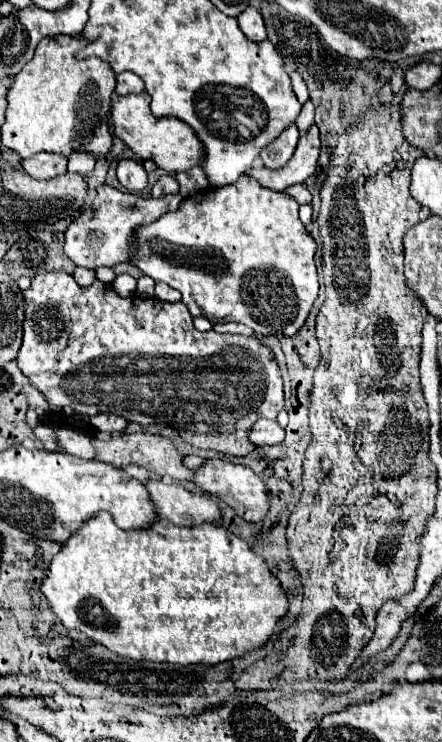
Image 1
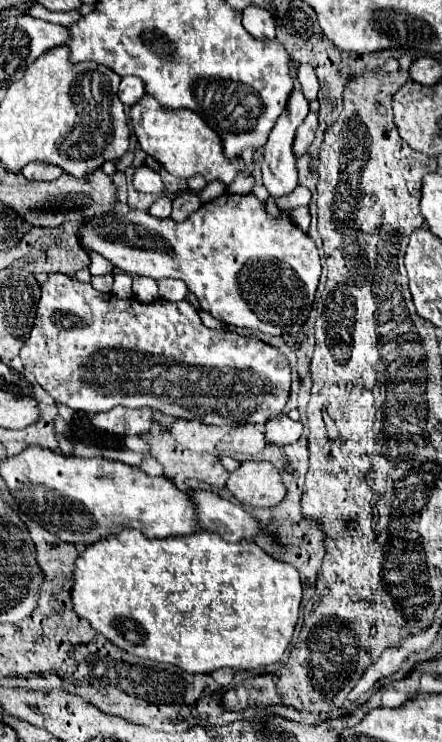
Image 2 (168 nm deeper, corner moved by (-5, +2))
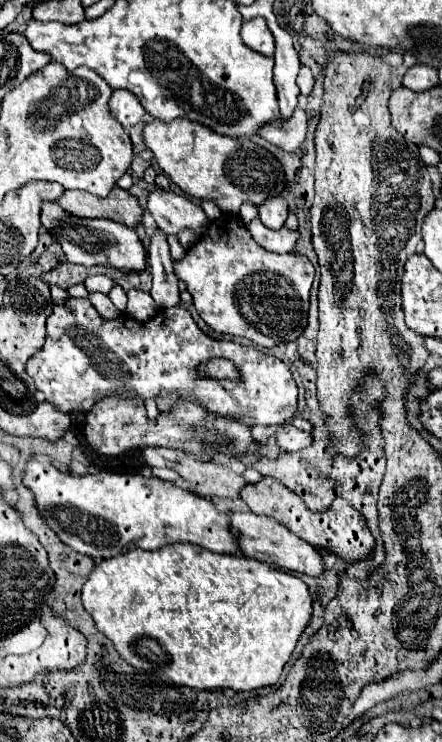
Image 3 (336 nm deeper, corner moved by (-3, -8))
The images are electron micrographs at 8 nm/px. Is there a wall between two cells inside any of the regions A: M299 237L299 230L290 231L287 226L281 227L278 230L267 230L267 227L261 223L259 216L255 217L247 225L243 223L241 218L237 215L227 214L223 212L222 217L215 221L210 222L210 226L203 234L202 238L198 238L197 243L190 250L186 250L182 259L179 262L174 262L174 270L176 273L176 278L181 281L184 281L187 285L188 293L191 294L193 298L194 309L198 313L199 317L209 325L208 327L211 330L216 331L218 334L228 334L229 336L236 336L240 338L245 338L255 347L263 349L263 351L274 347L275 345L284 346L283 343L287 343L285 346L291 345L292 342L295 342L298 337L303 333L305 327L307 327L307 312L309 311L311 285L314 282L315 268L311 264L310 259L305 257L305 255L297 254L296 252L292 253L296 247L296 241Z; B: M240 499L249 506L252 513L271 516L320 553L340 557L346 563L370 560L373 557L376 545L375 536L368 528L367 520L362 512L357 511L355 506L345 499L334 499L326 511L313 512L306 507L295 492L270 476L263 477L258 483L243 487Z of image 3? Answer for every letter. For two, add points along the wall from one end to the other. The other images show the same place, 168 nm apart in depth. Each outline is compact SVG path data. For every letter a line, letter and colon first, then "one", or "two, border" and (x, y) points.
A: two, border (246, 225), (245, 228), (250, 236), (267, 250), (277, 253), (291, 253)
B: one

